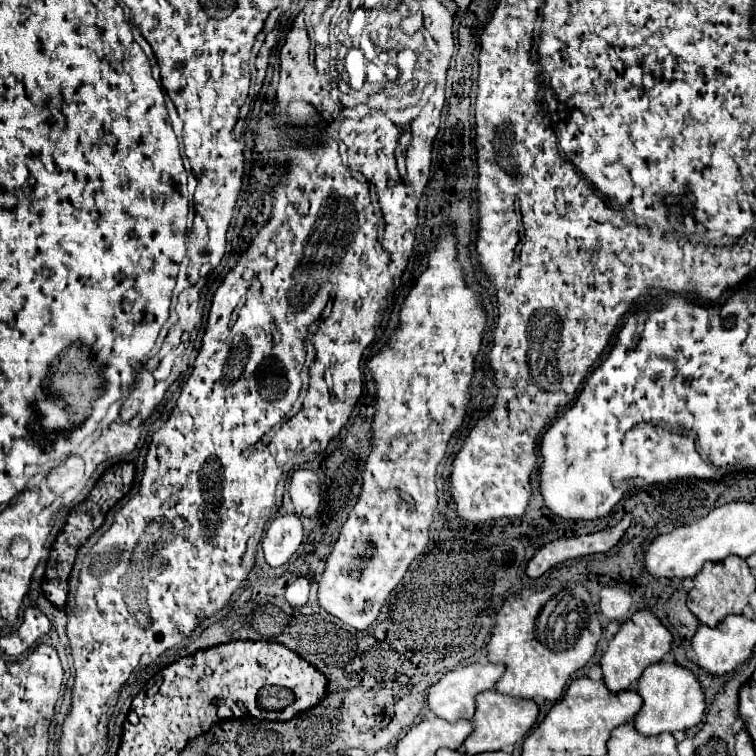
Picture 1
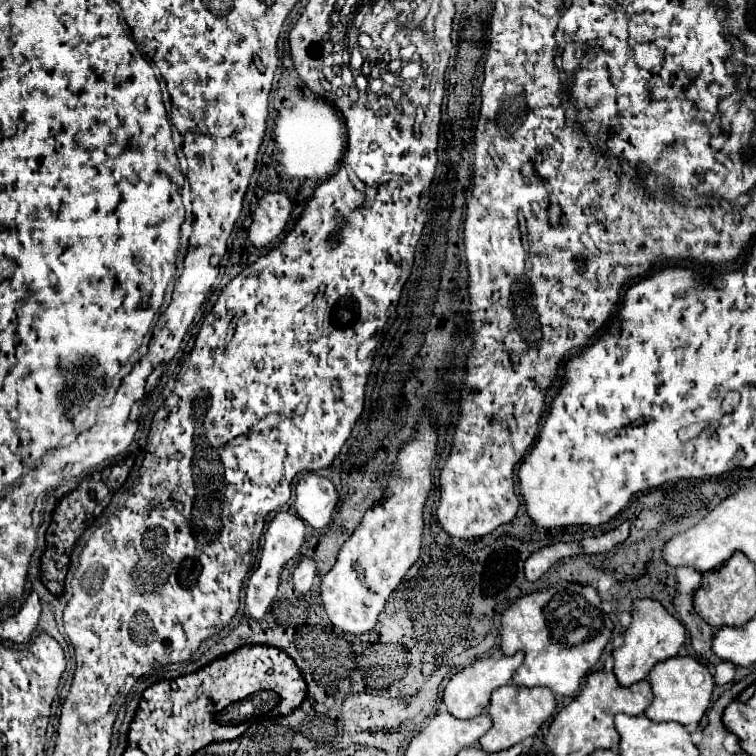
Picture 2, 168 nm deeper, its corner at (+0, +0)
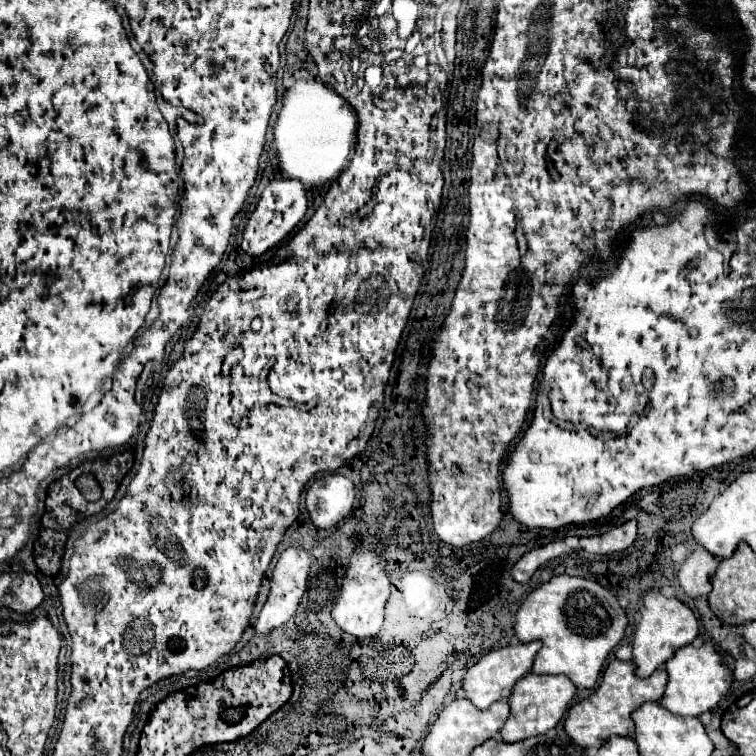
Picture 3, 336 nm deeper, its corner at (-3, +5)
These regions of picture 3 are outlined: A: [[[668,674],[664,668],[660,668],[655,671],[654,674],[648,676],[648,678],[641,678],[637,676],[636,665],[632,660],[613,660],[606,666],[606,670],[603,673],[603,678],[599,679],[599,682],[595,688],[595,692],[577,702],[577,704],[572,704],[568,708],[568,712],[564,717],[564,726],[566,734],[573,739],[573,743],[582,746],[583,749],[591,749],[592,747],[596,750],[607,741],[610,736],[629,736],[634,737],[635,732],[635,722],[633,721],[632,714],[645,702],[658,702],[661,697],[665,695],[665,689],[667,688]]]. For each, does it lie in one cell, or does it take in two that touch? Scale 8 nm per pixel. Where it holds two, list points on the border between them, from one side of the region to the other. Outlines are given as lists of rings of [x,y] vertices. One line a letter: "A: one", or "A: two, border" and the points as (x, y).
A: one

